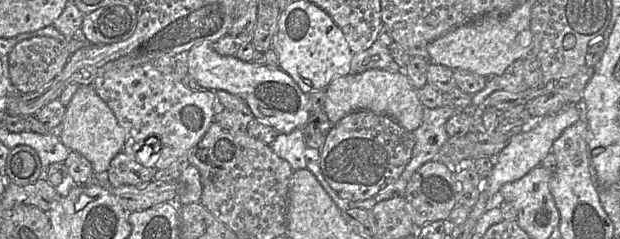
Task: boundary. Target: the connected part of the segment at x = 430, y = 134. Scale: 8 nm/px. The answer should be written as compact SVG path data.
M437 107L423 109L422 124L413 135L415 145L412 157L400 177L377 195L360 201L350 201L349 208L362 208L370 211L377 203L393 197L404 197L406 187L413 174L425 163L437 159L443 144L450 138L446 132L447 120L463 113L464 109Z

